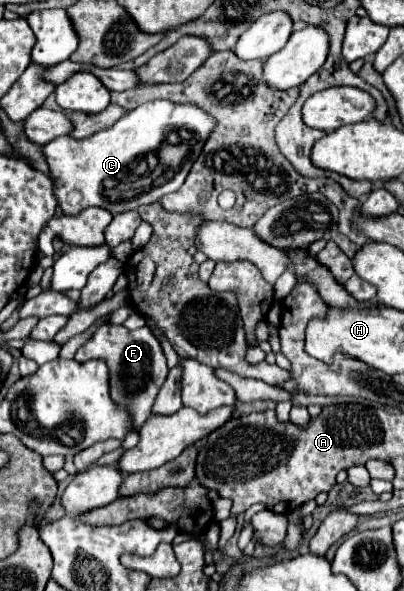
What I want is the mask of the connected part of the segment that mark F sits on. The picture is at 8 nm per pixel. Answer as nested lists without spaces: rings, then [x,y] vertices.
[[[105,324],[101,326],[93,338],[89,338],[75,354],[75,360],[85,362],[91,358],[105,358],[109,364],[109,384],[111,384],[111,396],[117,404],[129,406],[133,412],[135,428],[143,426],[143,422],[151,414],[151,406],[155,402],[155,396],[159,394],[161,384],[165,382],[165,376],[169,372],[165,352],[159,344],[159,340],[153,336],[153,332],[145,326],[139,330],[127,330],[125,326],[117,324]]]

